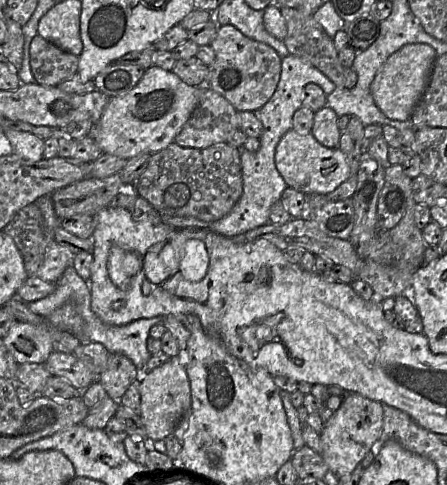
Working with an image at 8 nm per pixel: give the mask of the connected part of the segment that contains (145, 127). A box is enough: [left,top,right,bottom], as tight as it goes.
[92,65,199,159]

